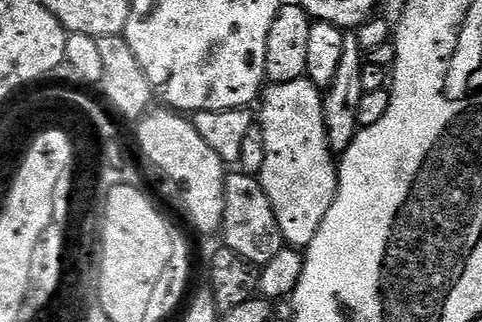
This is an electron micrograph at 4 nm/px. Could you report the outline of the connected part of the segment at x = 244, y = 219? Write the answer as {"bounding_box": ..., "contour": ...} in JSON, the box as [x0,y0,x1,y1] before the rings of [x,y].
{"bounding_box":[221,170,284,266],"contour":[[[241,170],[234,171],[227,175],[224,182],[221,243],[236,254],[240,254],[240,258],[244,258],[248,263],[261,266],[272,262],[272,258],[276,258],[276,254],[280,254],[280,250],[284,247],[282,231],[276,222],[272,202],[268,202],[268,194],[264,190],[261,179],[258,176],[249,176]]]}

